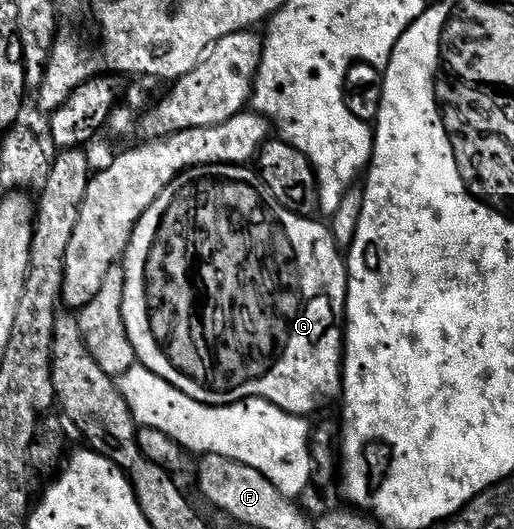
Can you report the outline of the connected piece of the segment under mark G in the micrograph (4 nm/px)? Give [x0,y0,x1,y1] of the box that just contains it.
[122,165,348,416]

